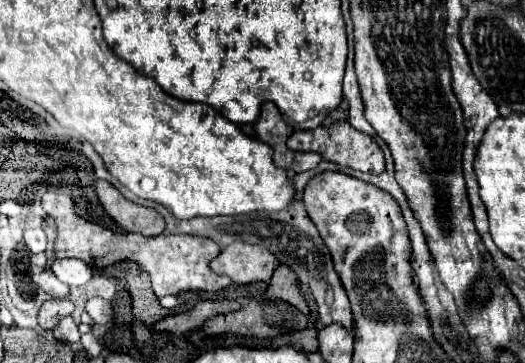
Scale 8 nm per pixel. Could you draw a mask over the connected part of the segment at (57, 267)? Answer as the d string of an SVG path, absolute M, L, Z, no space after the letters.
M77 258L53 260L51 270L67 286L85 286L89 282L89 278L93 276L93 268Z

